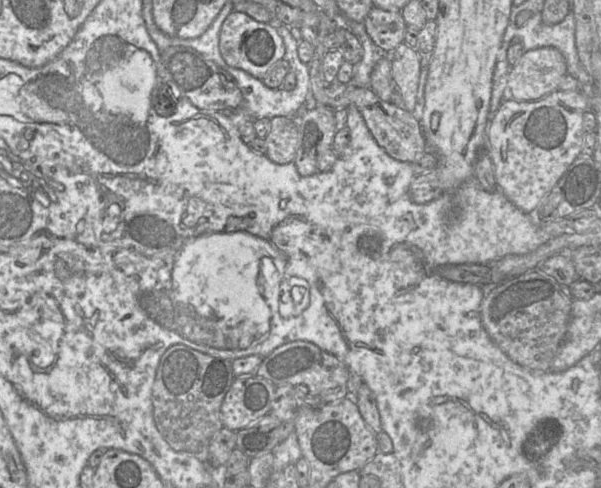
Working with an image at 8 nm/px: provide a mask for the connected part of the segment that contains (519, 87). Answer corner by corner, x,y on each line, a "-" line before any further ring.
542,47
525,51
515,65
510,68
507,94
517,101
536,101
559,90
559,84
565,75
567,75
567,65
558,49

